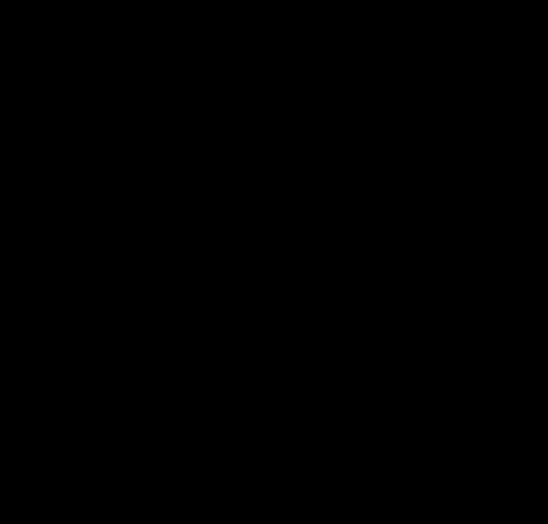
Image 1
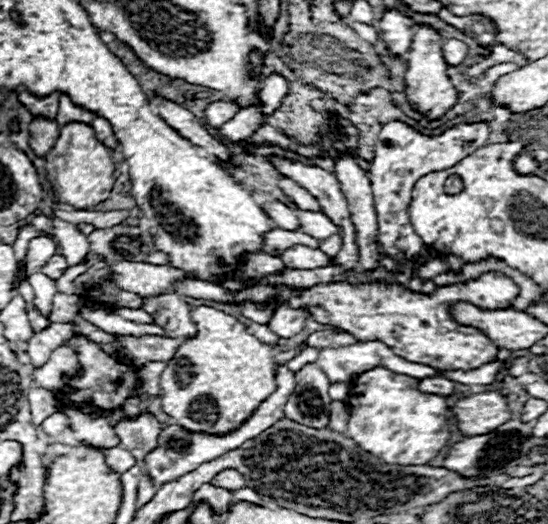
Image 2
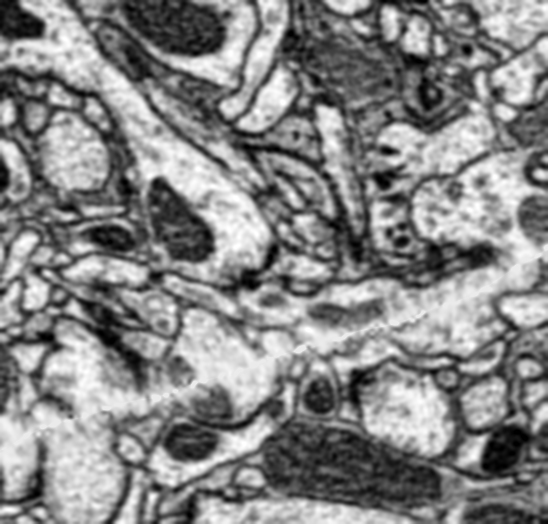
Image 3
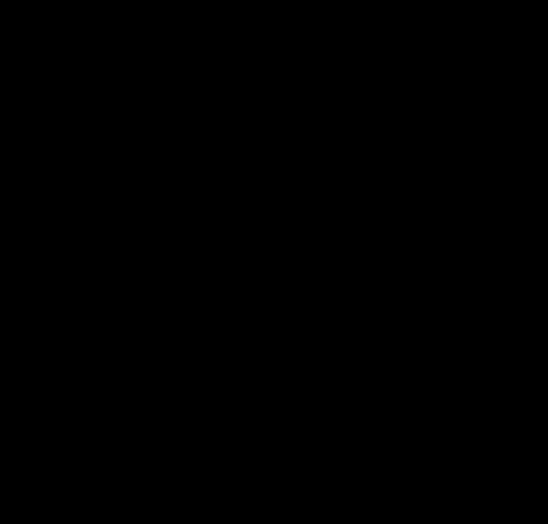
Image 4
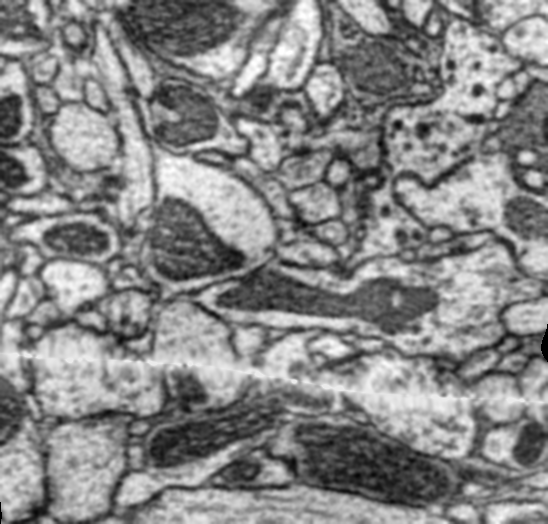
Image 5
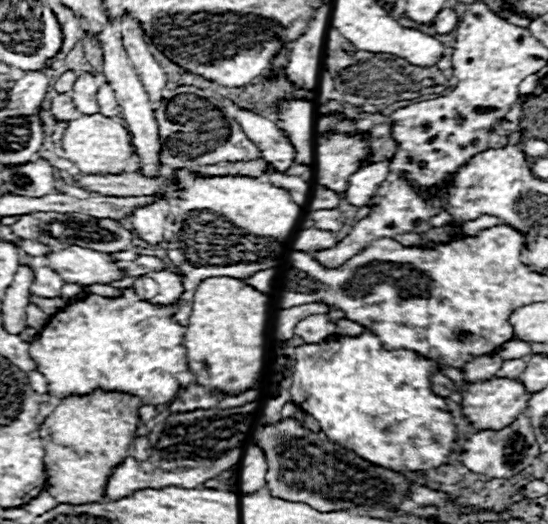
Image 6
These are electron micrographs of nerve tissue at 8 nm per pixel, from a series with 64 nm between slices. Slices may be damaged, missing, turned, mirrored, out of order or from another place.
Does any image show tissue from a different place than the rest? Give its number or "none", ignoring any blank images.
none

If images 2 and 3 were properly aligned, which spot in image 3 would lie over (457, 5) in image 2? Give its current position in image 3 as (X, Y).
(441, 5)

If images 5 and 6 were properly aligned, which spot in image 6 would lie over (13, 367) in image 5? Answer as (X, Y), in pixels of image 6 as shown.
(25, 348)

